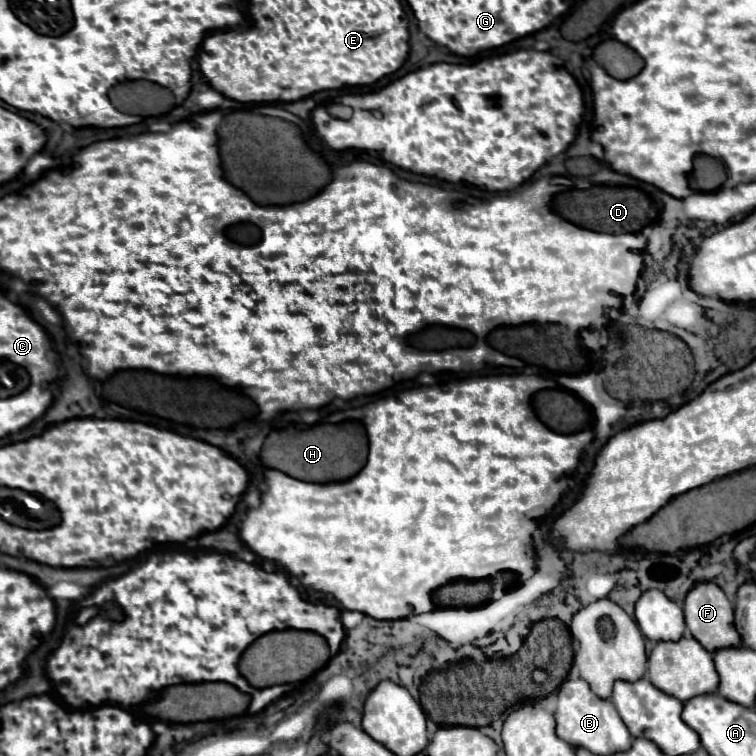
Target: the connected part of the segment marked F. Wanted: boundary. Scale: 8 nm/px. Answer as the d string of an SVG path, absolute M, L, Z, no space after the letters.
M698 583L686 597L684 605L684 617L686 617L686 627L690 629L692 637L710 653L718 649L728 649L728 647L740 647L742 637L738 637L738 631L734 627L734 609L724 591L714 585L714 583Z

